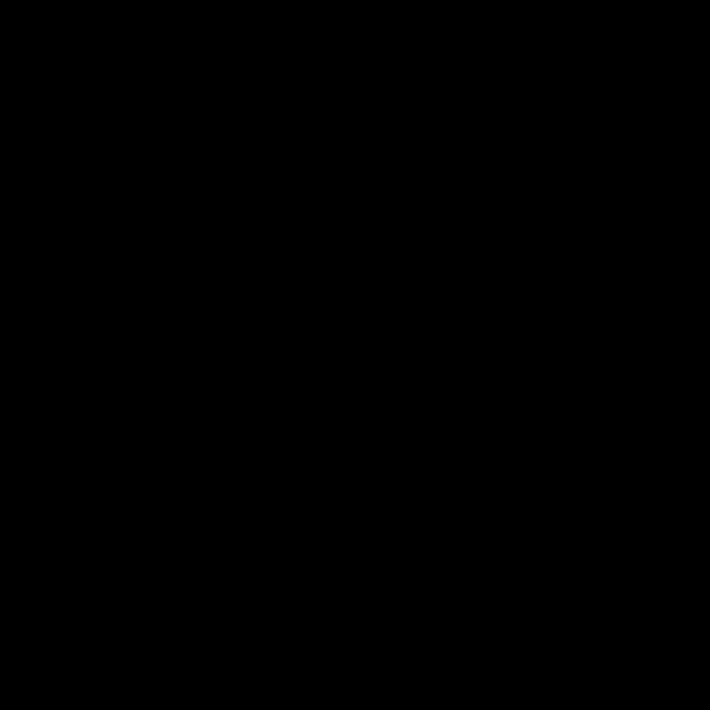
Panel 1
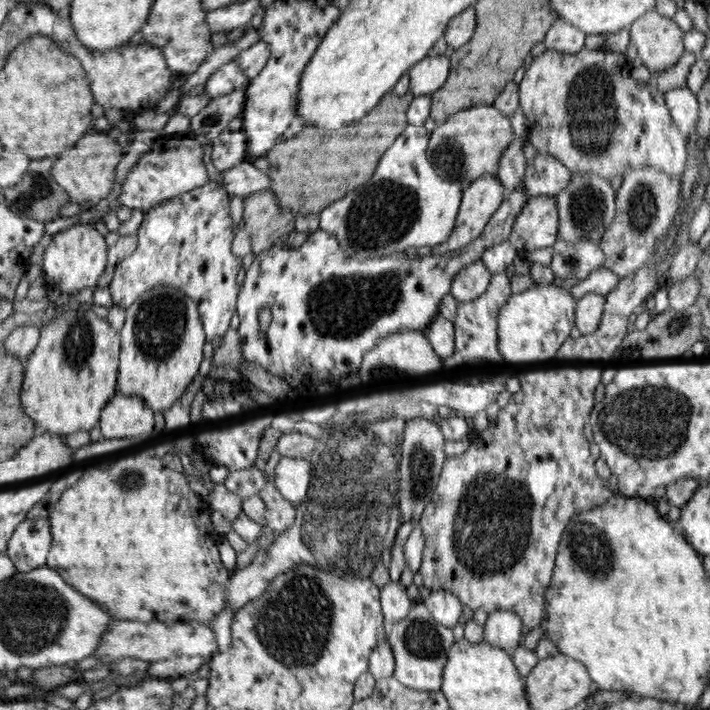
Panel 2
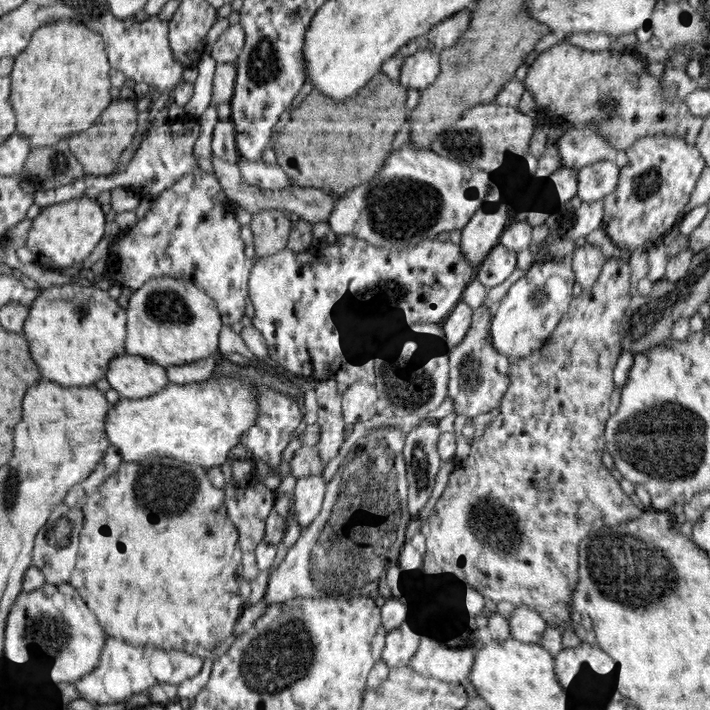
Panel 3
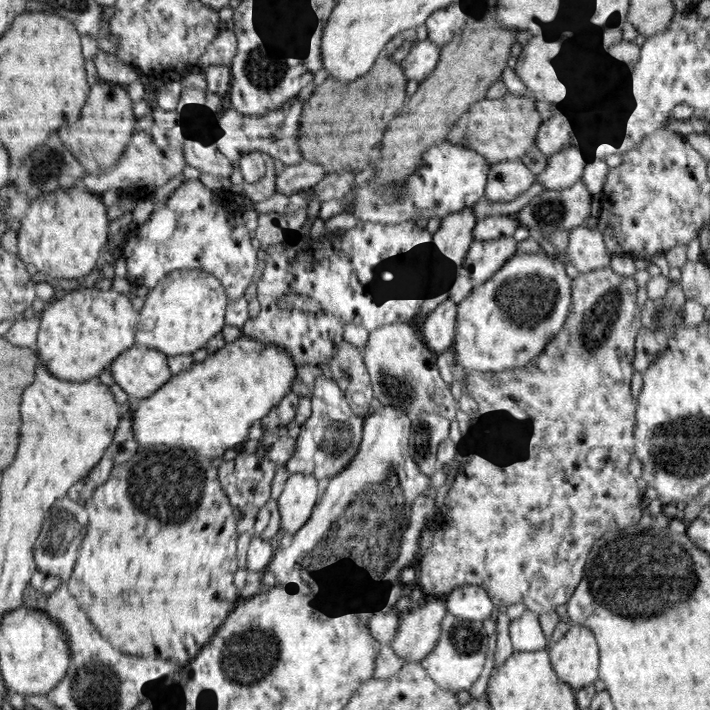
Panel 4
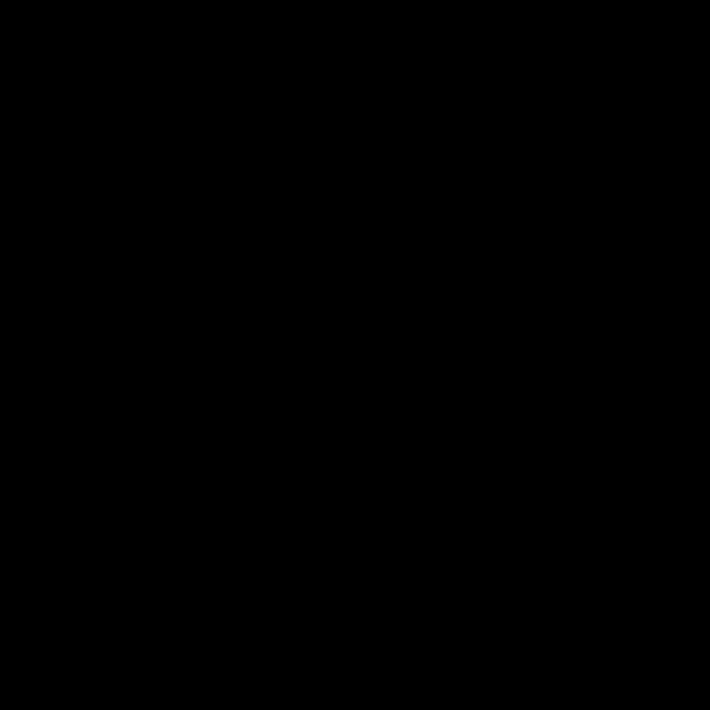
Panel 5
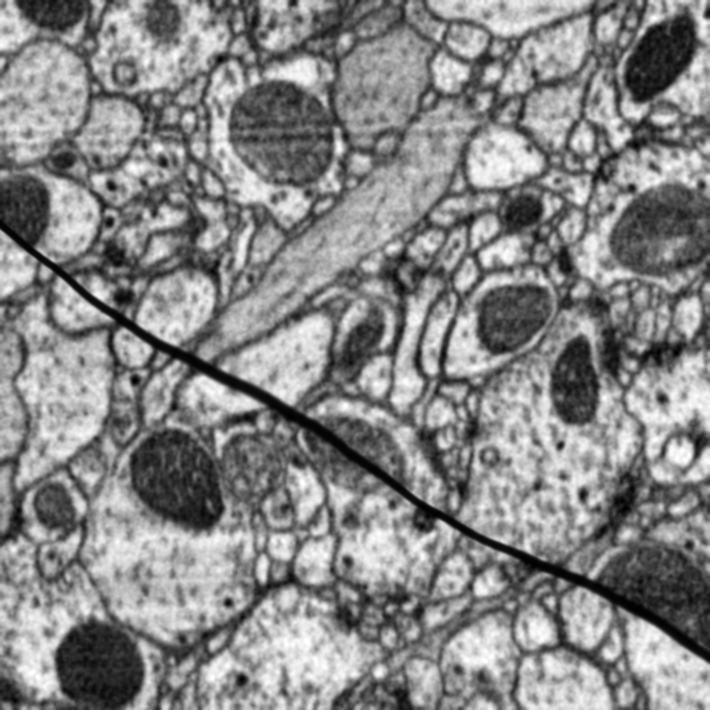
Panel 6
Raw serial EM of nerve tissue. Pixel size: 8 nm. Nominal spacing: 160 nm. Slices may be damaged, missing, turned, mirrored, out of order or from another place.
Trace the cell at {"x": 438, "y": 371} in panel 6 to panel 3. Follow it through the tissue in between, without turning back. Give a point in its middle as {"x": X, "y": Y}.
{"x": 457, "y": 326}

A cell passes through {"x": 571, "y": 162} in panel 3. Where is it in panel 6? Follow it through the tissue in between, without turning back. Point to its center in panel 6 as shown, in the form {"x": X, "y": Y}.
{"x": 699, "y": 32}

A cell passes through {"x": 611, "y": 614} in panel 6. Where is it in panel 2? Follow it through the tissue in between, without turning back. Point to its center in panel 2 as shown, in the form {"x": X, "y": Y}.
{"x": 557, "y": 684}

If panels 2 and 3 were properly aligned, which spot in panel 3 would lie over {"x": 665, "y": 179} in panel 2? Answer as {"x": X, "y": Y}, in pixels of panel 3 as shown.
{"x": 675, "y": 157}

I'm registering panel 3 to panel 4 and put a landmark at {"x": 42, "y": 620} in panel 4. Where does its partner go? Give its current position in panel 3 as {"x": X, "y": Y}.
{"x": 42, "y": 603}

